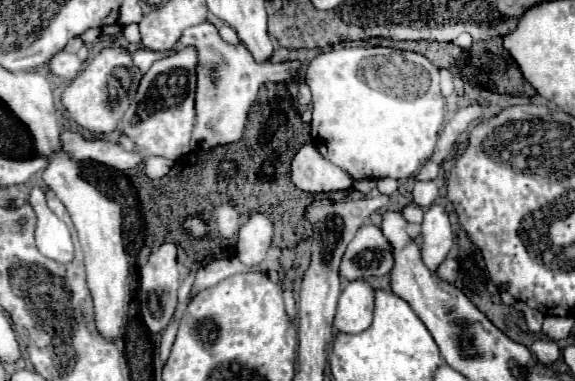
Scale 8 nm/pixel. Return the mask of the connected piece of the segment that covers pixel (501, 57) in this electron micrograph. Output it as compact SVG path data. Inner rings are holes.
M372 38L372 40L368 40L368 44L370 46L388 46L388 48L398 48L398 50L418 52L418 54L426 56L436 68L450 68L452 74L458 74L466 82L472 82L472 84L482 86L482 88L492 90L492 92L516 94L516 96L534 96L536 94L536 90L522 78L516 62L502 48L502 40L500 38L490 38L488 42L474 42L472 44L472 54L470 54L470 50L462 50L460 46L456 46L452 42L428 42L428 40L420 40L420 42L392 42L392 40L384 40L384 38Z

